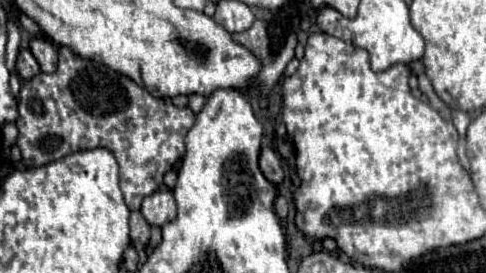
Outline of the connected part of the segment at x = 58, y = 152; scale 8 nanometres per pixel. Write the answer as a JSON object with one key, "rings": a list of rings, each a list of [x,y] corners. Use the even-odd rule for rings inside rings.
{"rings":[[[62,46],[58,54],[60,60],[56,72],[52,74],[40,72],[30,82],[24,82],[20,90],[20,98],[18,98],[20,116],[16,120],[16,128],[18,128],[16,144],[22,152],[22,164],[26,168],[36,168],[52,160],[64,158],[66,154],[76,150],[104,146],[116,156],[116,162],[120,164],[120,188],[126,206],[130,210],[140,210],[142,200],[158,190],[164,172],[170,170],[176,164],[176,160],[184,154],[186,150],[184,136],[194,124],[192,110],[176,108],[174,104],[168,104],[162,98],[150,96],[128,76],[122,76],[114,70],[110,74],[108,68],[104,68],[102,64],[96,64],[94,60],[88,58],[80,58],[66,46]]]}

